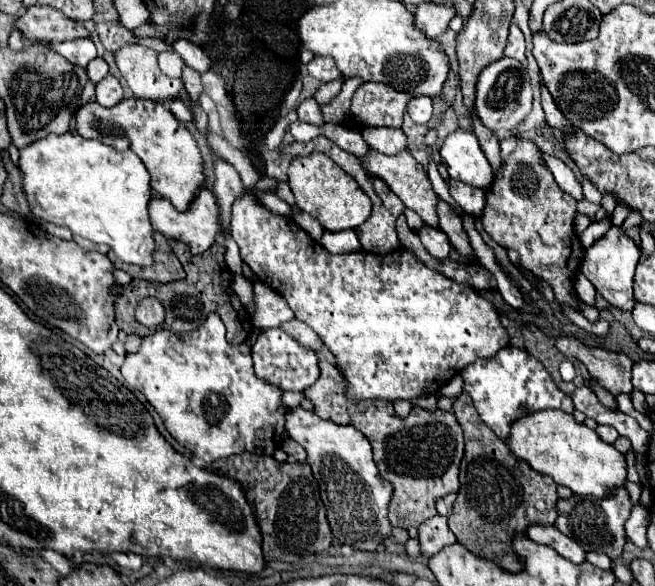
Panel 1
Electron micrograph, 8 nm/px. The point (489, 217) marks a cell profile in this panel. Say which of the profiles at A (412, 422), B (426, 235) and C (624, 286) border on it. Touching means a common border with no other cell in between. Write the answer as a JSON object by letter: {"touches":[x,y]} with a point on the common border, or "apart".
{"A":"apart","B":"apart","C":{"touches":[582,259]}}

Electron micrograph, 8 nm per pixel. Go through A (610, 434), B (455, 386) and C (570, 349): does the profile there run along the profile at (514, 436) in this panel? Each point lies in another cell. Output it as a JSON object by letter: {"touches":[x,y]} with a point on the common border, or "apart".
{"A":{"touches":[602,439]},"B":"apart","C":"apart"}

